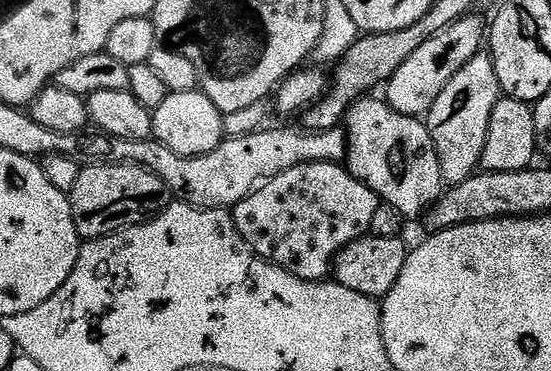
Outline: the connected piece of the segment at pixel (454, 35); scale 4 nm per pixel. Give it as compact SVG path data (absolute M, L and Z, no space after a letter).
M467 16L461 18L456 24L452 24L444 32L432 36L432 40L427 40L396 72L387 82L384 83L384 101L386 101L393 110L400 112L404 116L413 118L422 118L429 114L432 104L436 104L440 92L448 88L448 80L468 64L483 49L484 43L488 38L488 26L484 21L481 22L478 16Z

